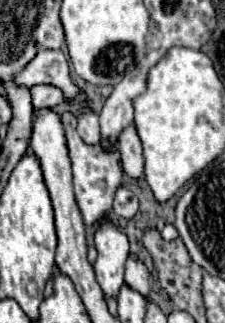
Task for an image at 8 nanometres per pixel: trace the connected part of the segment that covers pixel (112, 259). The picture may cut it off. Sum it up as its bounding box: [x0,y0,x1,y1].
[94,219,128,299]

